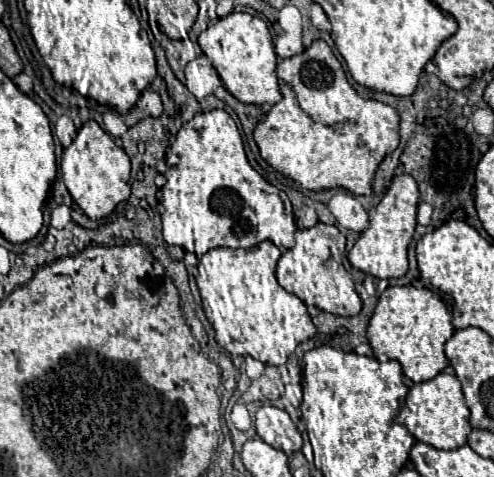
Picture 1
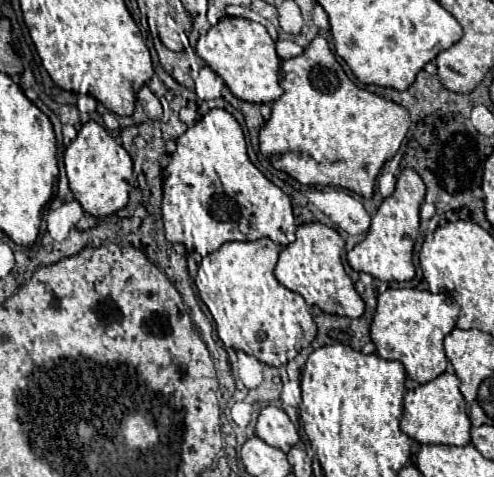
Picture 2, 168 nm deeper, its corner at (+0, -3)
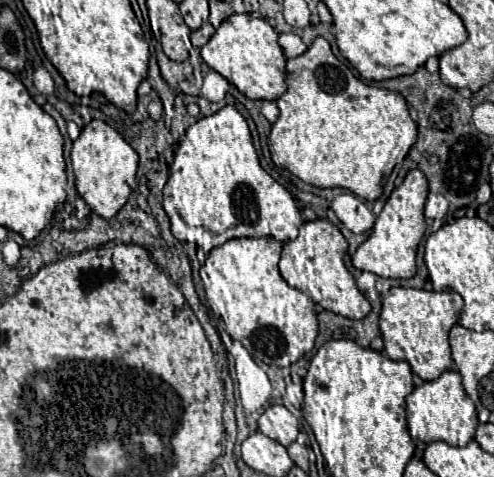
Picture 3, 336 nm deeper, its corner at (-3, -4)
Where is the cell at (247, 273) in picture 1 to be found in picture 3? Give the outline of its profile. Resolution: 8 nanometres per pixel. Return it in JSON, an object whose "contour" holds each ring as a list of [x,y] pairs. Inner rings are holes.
{"contour":[[[234,238],[226,244],[214,248],[204,262],[204,290],[208,304],[214,314],[220,314],[224,320],[226,332],[232,340],[238,340],[256,362],[264,362],[268,366],[290,366],[306,352],[314,348],[318,336],[318,320],[314,312],[314,302],[300,290],[290,288],[286,280],[278,272],[282,244],[274,238]]]}

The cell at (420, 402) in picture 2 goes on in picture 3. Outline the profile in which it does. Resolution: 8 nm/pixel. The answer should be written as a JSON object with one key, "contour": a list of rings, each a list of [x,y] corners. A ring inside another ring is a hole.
{"contour":[[[448,370],[440,378],[432,382],[424,382],[422,386],[414,388],[414,392],[406,398],[406,414],[408,414],[410,436],[426,444],[442,440],[450,446],[462,448],[474,438],[476,426],[478,426],[474,402],[466,396],[462,388],[462,376],[454,370]]]}

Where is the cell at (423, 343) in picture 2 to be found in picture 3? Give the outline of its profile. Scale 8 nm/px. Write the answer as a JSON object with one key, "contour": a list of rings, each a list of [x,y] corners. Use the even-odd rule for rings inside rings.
{"contour":[[[390,288],[382,300],[380,332],[384,352],[390,360],[404,360],[422,380],[436,380],[454,366],[448,346],[448,332],[458,322],[462,296],[456,292],[426,292],[416,288]]]}

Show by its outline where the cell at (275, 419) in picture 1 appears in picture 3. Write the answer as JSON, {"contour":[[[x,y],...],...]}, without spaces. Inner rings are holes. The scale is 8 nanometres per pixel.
{"contour":[[[282,404],[266,408],[258,420],[258,428],[282,446],[290,446],[298,438],[298,420]]]}

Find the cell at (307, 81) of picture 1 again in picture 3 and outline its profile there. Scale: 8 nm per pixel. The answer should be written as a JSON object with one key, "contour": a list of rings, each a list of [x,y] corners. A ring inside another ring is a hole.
{"contour":[[[318,36],[304,54],[290,58],[286,62],[286,72],[288,90],[276,102],[280,116],[272,124],[272,132],[268,136],[272,162],[316,188],[340,186],[368,202],[374,202],[382,194],[382,186],[398,158],[404,158],[410,146],[416,142],[418,128],[410,118],[406,100],[396,92],[360,82],[350,68],[334,56],[328,40],[322,36]]]}

